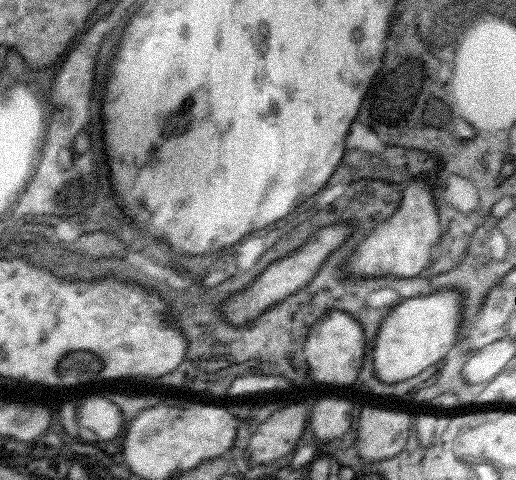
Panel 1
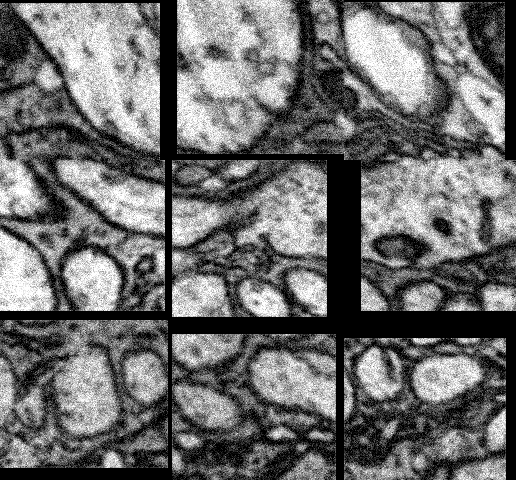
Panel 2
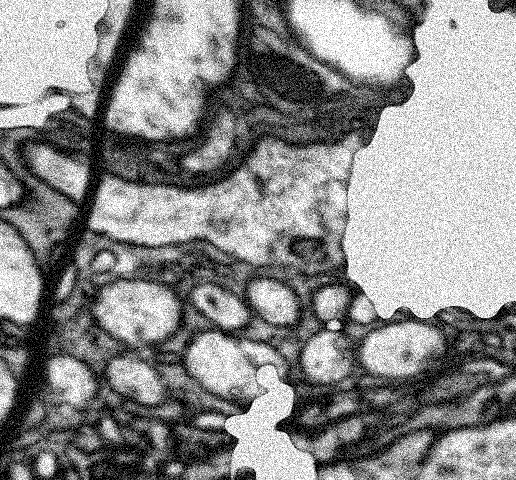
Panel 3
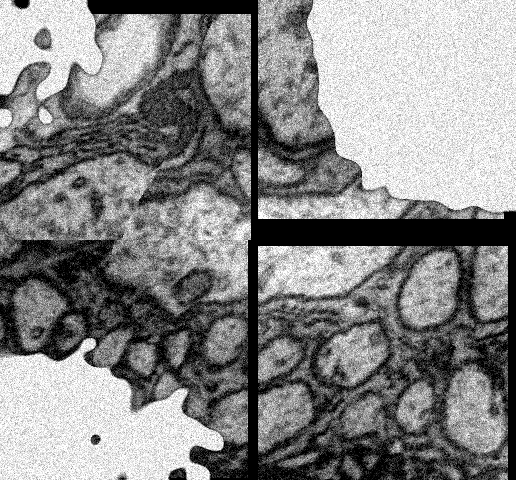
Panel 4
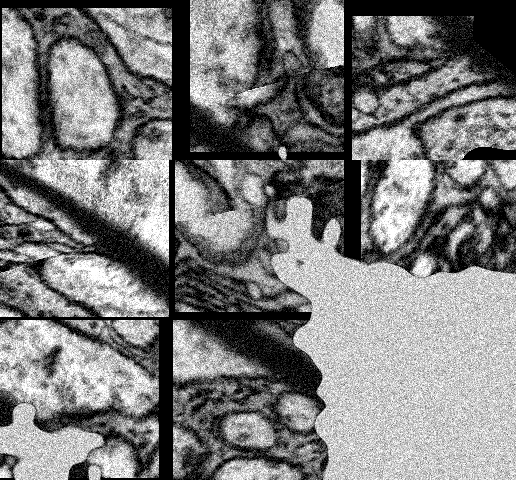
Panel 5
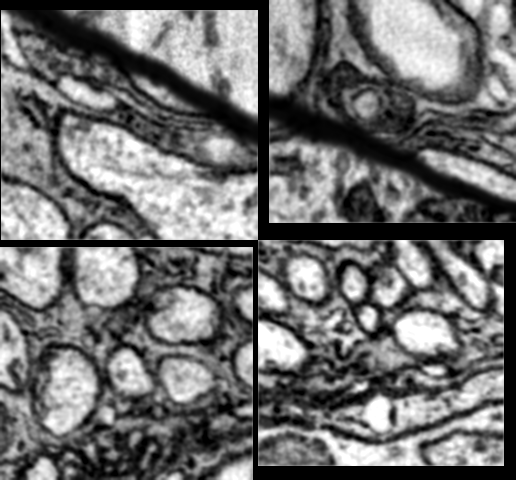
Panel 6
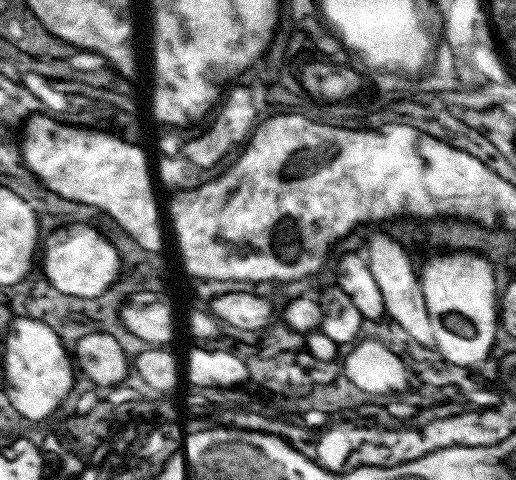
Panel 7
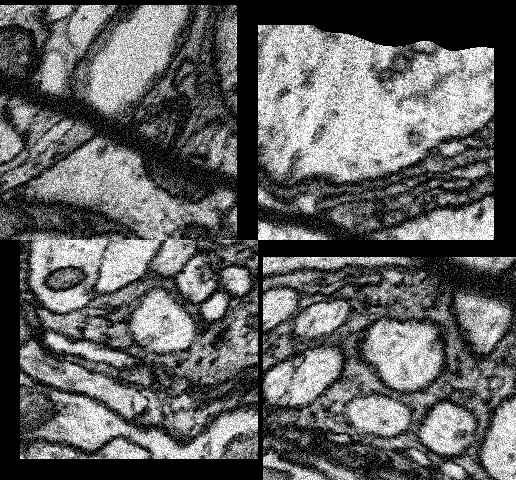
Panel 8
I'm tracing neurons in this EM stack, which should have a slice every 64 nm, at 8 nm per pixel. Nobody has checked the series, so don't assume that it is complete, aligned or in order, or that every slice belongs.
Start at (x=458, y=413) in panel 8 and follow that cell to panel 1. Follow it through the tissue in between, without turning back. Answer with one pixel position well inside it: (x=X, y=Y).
(x=332, y=415)

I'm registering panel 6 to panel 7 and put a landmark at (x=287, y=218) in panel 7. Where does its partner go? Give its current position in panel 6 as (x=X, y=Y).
(x=364, y=178)

